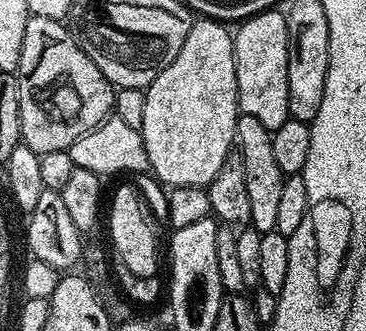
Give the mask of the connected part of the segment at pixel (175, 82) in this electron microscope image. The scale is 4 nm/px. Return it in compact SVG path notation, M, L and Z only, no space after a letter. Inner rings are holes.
M200 17L195 20L190 29L190 33L186 33L186 41L182 41L182 49L178 53L178 57L174 57L174 61L170 61L170 65L166 65L166 69L162 69L162 73L158 73L158 77L154 77L154 81L144 91L146 97L146 117L142 117L142 134L144 136L144 144L146 145L146 153L148 154L148 165L151 174L156 174L164 183L169 183L169 188L176 187L201 187L207 188L210 181L214 181L218 169L222 169L222 161L226 161L228 155L233 154L234 144L236 142L236 121L238 118L238 108L236 105L236 70L234 69L234 49L232 41L233 32L223 22L217 22L215 19Z

